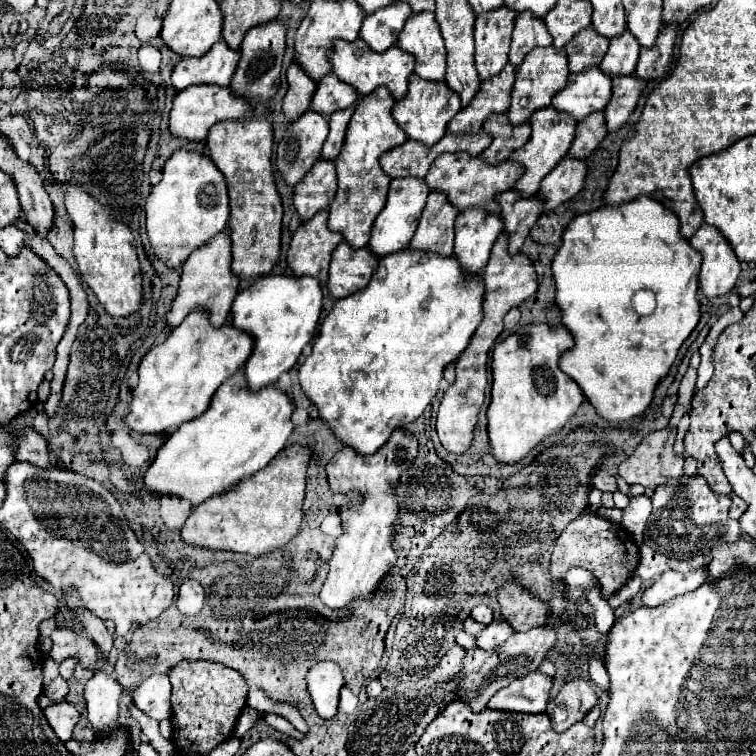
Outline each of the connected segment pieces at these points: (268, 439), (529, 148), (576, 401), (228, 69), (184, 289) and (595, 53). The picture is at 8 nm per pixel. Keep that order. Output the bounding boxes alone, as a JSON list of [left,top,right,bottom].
[[145,371,295,507],[511,105,577,197],[487,323,585,463],[171,39,241,89],[165,229,239,327],[565,25,609,73]]

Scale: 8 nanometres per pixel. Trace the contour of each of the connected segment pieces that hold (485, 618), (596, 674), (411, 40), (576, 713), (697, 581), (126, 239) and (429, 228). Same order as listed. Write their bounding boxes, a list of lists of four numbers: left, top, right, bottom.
[[471,605,493,625],[589,653,609,691],[397,13,445,81],[546,679,597,733],[641,567,707,607],[65,185,143,317],[411,191,459,255]]

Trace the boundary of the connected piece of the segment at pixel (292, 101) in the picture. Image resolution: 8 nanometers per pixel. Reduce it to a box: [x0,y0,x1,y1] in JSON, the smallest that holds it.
[283,63,317,121]

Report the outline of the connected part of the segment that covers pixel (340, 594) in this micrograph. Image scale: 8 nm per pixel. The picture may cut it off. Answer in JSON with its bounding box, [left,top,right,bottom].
[319,429,417,609]

